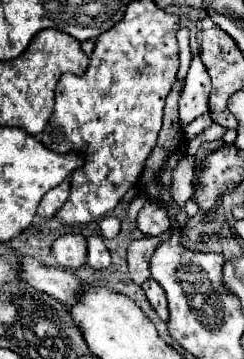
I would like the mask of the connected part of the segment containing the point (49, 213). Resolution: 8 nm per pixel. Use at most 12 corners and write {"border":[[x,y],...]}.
{"border":[[70,182],[42,198],[38,214],[44,218],[56,216],[70,194]]}

